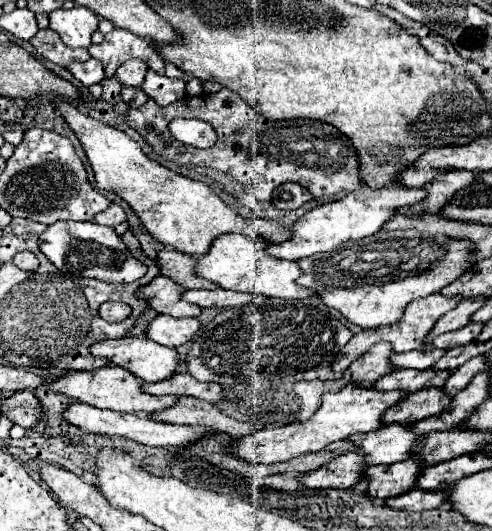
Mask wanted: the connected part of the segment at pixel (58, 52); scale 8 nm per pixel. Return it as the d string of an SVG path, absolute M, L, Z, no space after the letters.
M50 28L38 30L36 36L30 40L30 44L46 60L50 60L54 64L60 64L60 66L68 66L72 62L86 62L86 60L90 60L90 54L88 54L86 48L68 48L60 40L60 36L56 32L52 32Z

